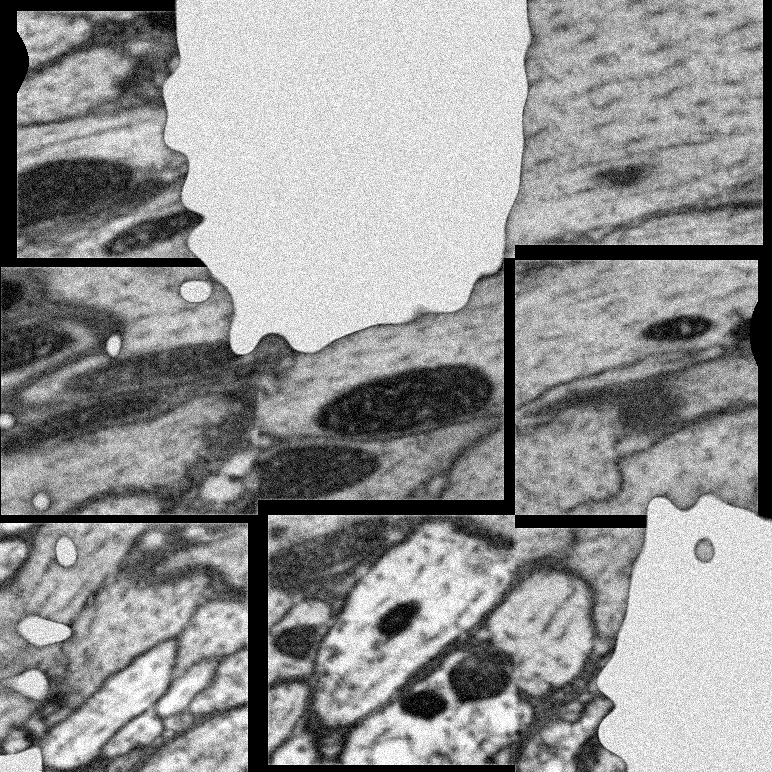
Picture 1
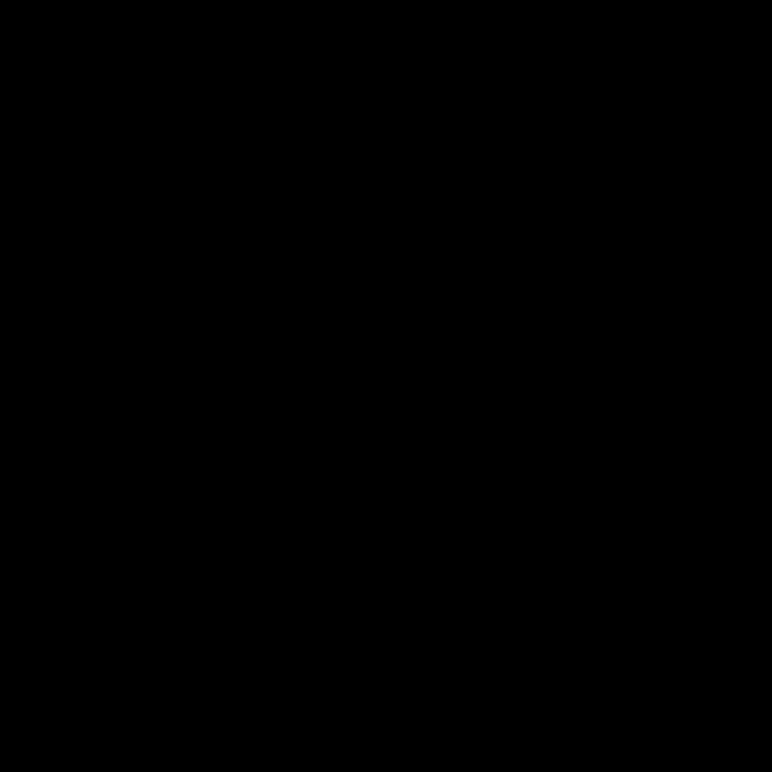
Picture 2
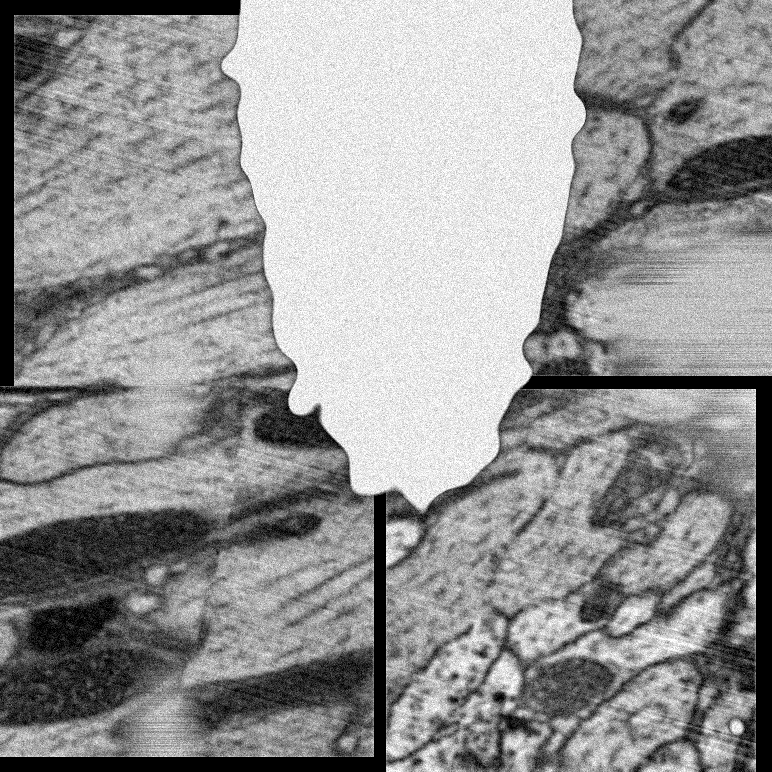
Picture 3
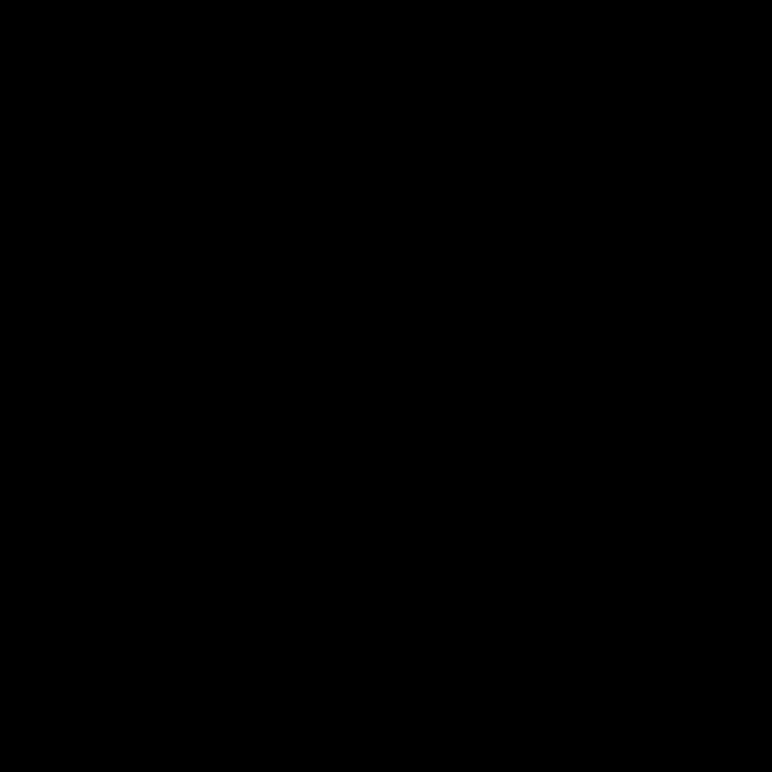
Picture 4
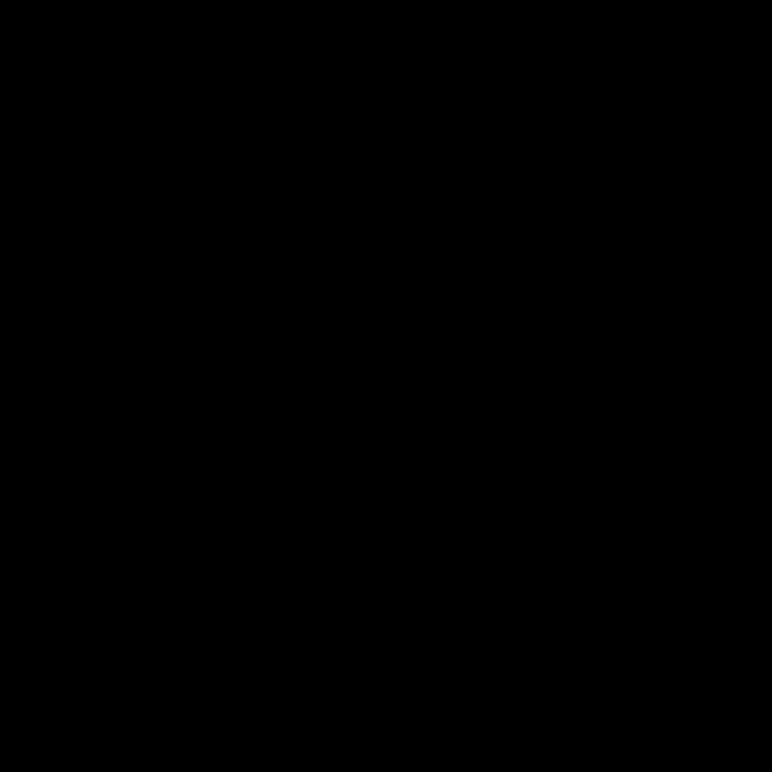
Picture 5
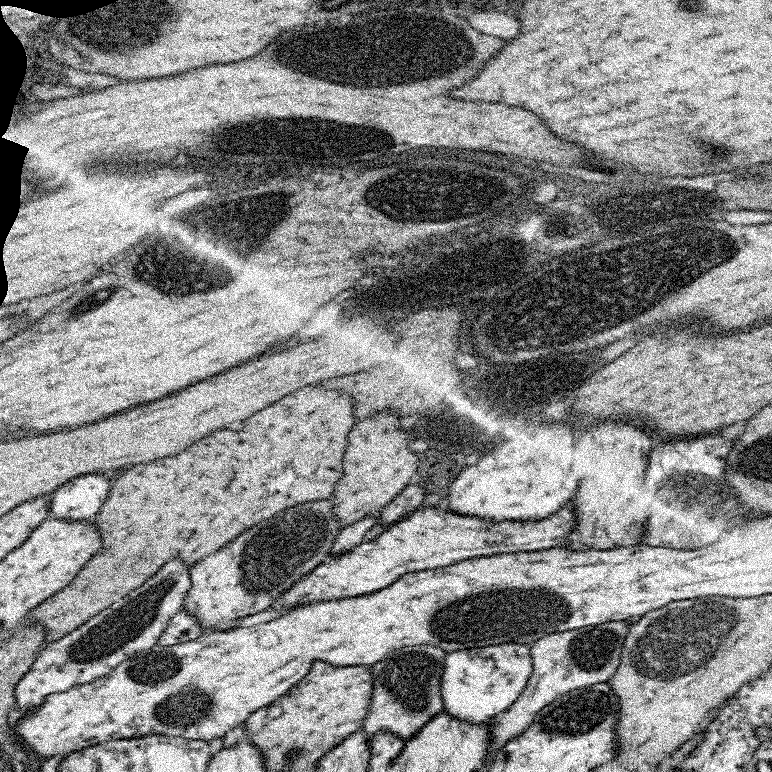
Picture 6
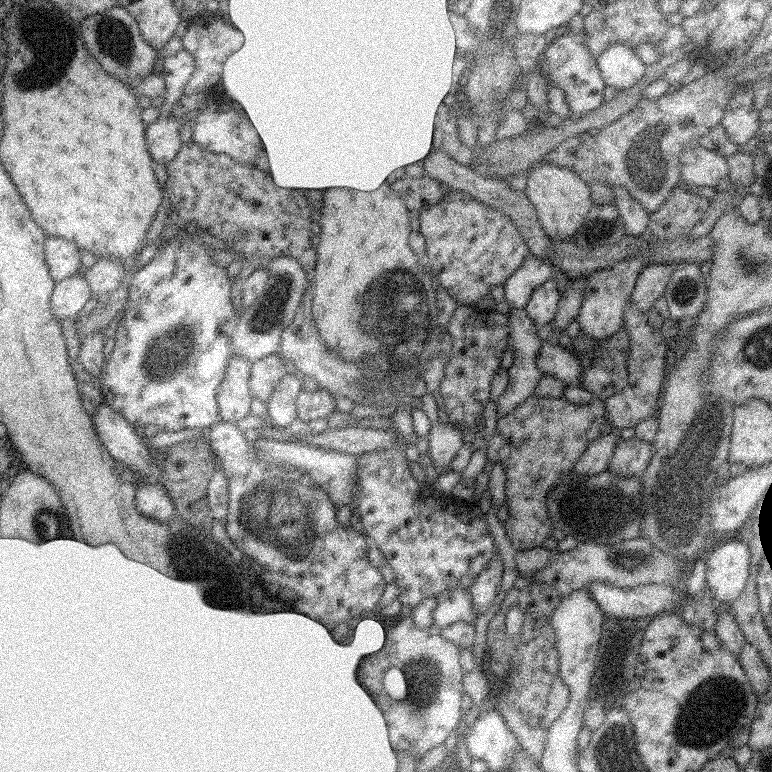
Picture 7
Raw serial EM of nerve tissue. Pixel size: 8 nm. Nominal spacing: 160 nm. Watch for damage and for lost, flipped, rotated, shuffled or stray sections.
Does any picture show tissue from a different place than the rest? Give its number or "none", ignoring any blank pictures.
7

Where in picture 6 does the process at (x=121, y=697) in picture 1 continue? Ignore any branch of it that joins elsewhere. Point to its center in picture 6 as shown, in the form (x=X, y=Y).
(x=237, y=581)

